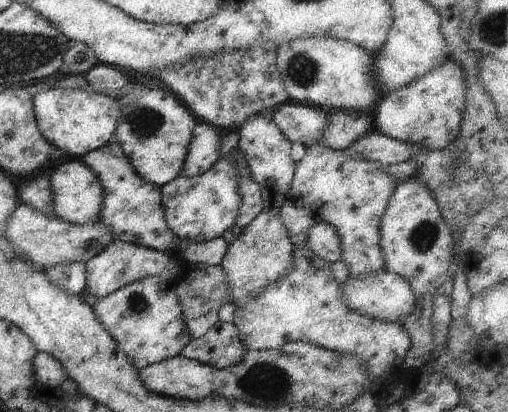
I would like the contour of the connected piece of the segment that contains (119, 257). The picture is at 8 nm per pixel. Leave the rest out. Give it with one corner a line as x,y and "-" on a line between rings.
114,241
107,246
99,255
94,256
85,262
87,279
86,294
92,294
96,298
102,298
112,294
115,290
126,286
127,284
142,281
146,278
162,278
162,280
171,280
178,276
178,268
174,268
171,258
162,251
149,249
148,247
126,243
125,241

